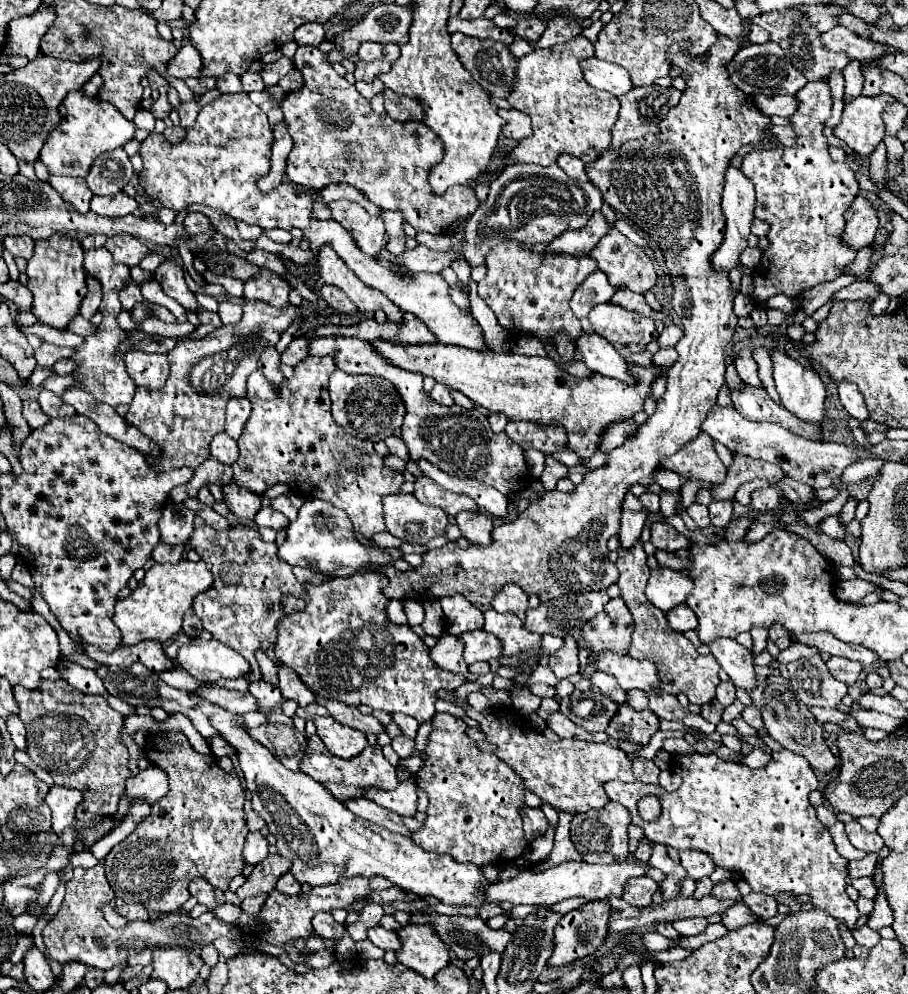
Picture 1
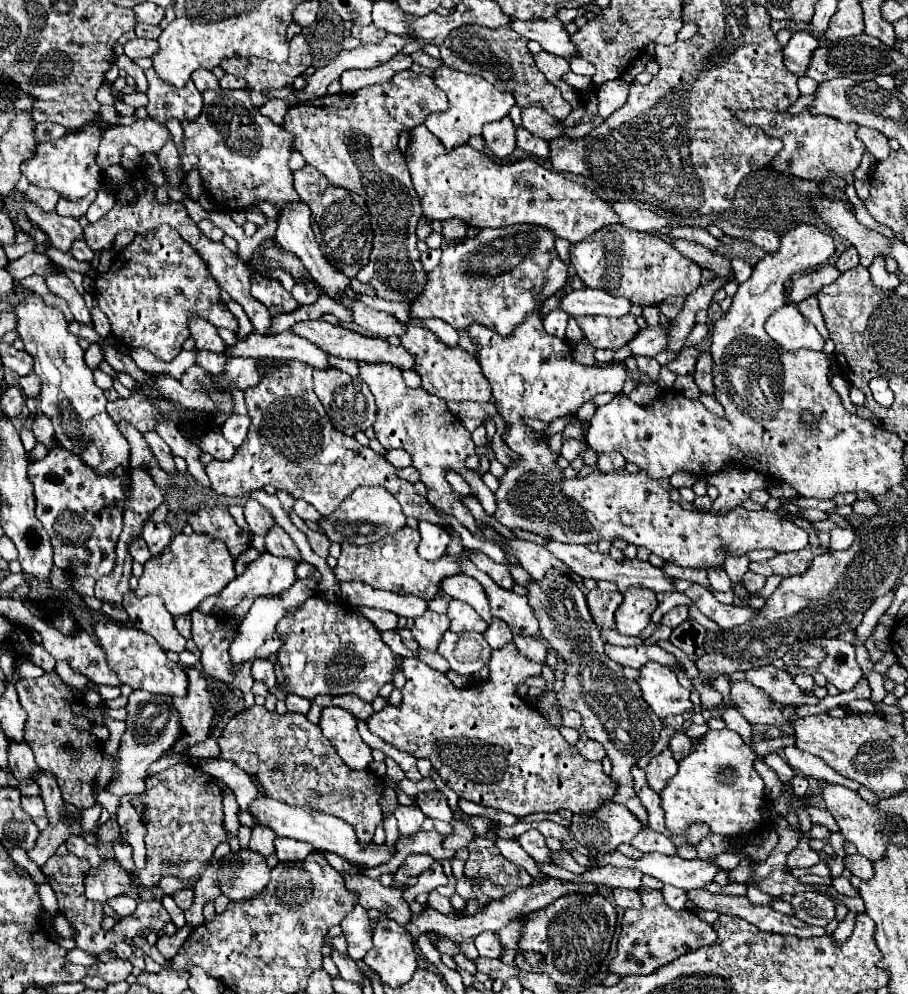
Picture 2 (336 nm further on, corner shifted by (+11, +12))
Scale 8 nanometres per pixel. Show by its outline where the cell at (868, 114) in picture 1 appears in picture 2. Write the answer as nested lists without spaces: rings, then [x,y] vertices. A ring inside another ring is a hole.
[[[741,110],[735,112],[735,118],[741,124],[757,126],[765,134],[783,142],[783,150],[779,150],[779,154],[771,160],[771,168],[775,172],[791,172],[797,178],[819,182],[823,194],[833,194],[845,190],[847,184],[853,184],[853,172],[859,168],[861,156],[865,152],[865,146],[855,136],[859,128],[857,124],[839,122],[831,116],[813,116],[809,110],[803,110],[799,114],[789,114],[787,110]]]

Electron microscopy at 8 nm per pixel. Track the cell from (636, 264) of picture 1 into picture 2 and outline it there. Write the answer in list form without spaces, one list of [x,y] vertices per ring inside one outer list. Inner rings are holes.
[[[621,224],[605,226],[589,238],[571,244],[571,264],[587,288],[599,288],[613,296],[629,298],[637,306],[661,304],[669,296],[687,296],[701,282],[701,268],[683,258],[669,244],[647,232],[625,230]]]

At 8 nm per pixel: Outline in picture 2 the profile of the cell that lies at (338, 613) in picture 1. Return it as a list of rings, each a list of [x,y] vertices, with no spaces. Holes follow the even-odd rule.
[[[319,596],[309,598],[301,610],[295,612],[295,616],[287,616],[277,624],[277,632],[283,640],[283,648],[277,656],[285,676],[287,676],[287,692],[293,692],[297,696],[303,696],[307,700],[313,700],[321,694],[341,696],[341,694],[359,694],[365,702],[373,702],[381,690],[383,684],[393,680],[395,668],[401,664],[401,658],[395,656],[389,646],[379,638],[377,628],[365,620],[363,616],[351,614],[343,604],[327,602]]]

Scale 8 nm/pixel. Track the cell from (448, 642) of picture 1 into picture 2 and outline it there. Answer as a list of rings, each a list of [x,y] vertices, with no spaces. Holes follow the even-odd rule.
[[[427,608],[425,614],[421,614],[413,620],[415,620],[415,624],[411,628],[411,634],[419,642],[419,646],[425,650],[431,650],[431,652],[437,650],[437,644],[439,644],[443,632],[449,630],[449,618],[445,614],[437,614]]]

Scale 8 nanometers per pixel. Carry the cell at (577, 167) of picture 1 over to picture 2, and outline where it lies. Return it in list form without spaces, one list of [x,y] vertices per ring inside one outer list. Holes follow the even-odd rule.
[[[517,128],[517,148],[521,148],[527,154],[539,156],[539,158],[547,158],[549,156],[549,142],[529,134],[525,128]]]

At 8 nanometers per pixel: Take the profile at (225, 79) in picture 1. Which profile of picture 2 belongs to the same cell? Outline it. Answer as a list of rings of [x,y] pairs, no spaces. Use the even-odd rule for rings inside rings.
[[[197,70],[197,72],[191,76],[191,80],[195,82],[195,86],[197,86],[199,92],[219,90],[219,80],[217,80],[215,74],[209,72],[209,70]]]

